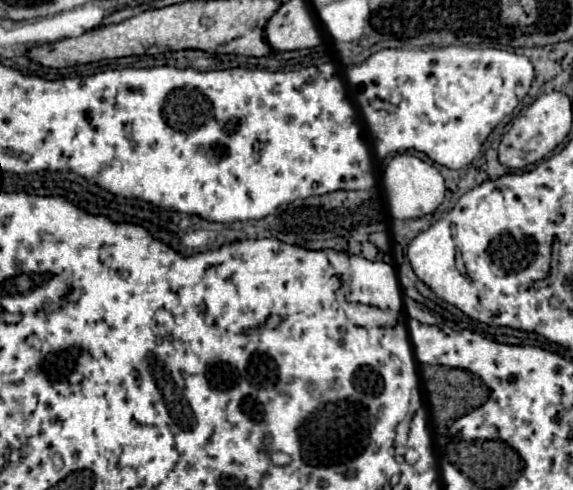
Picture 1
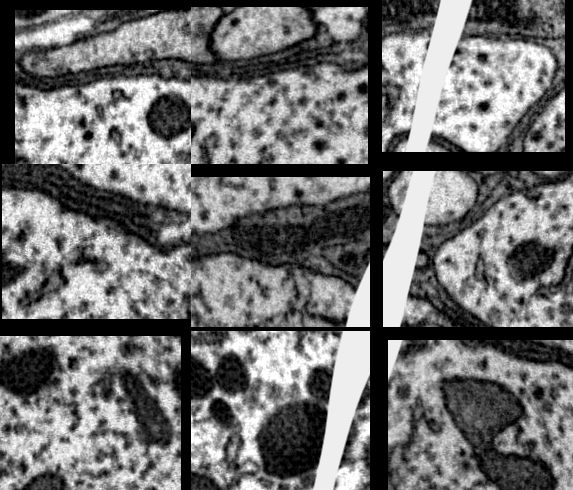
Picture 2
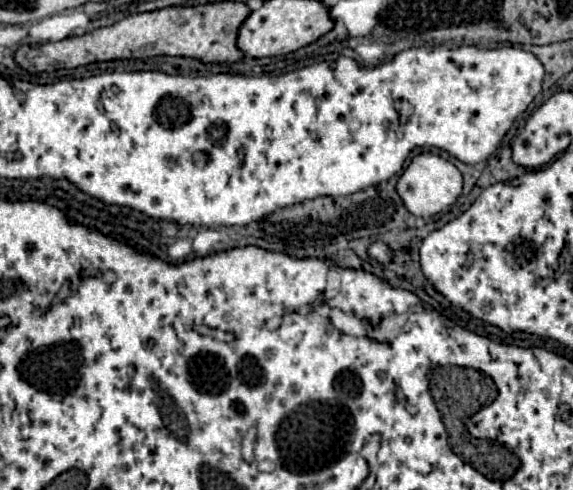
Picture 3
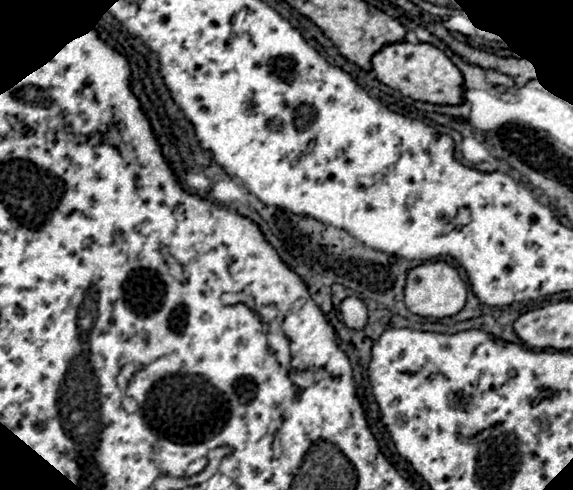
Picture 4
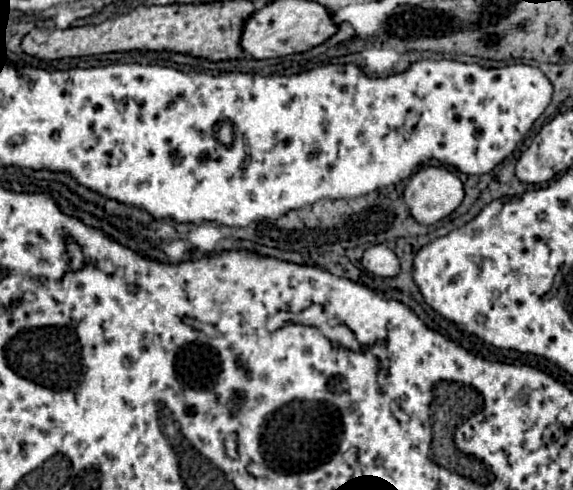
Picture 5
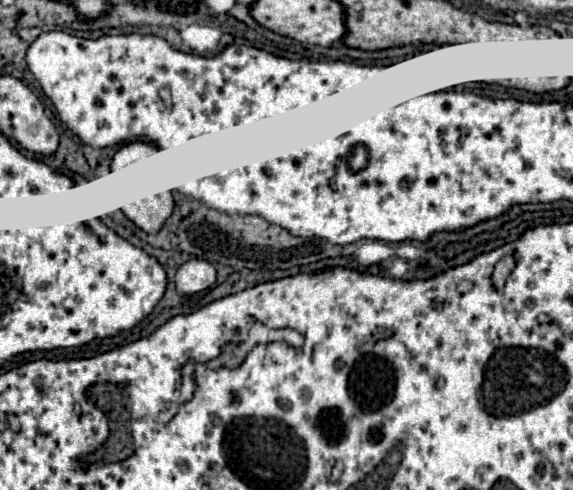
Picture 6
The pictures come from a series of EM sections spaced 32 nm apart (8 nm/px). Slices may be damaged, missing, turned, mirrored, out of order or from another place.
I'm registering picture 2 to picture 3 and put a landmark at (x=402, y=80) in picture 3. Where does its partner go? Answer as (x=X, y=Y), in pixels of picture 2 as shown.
(x=388, y=67)

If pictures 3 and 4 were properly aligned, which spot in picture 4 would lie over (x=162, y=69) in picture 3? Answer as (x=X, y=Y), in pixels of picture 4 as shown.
(x=303, y=30)

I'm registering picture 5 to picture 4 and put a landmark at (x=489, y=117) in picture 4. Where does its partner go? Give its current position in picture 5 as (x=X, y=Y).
(x=374, y=22)

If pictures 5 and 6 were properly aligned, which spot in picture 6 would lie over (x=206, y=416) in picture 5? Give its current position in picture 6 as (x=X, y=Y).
(x=360, y=441)

